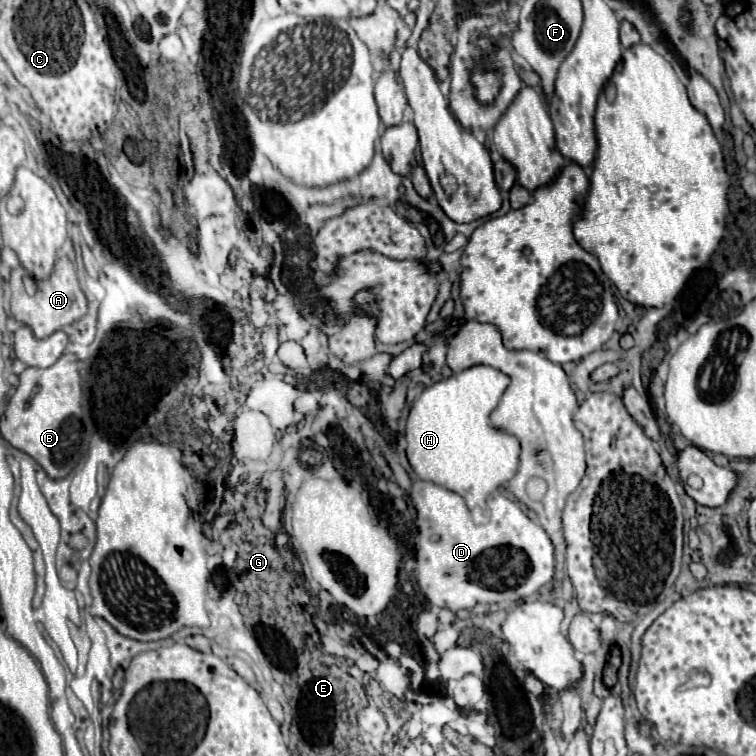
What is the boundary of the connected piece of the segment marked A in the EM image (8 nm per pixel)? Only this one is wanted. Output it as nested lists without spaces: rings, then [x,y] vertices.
[[[60,258],[54,266],[52,276],[46,280],[32,279],[26,284],[24,283],[24,276],[26,276],[24,268],[12,270],[10,306],[12,306],[14,318],[20,320],[22,324],[30,326],[36,338],[48,338],[48,334],[54,334],[56,330],[80,320],[86,314],[88,302],[86,302],[84,292],[80,290],[80,284],[76,278],[76,268],[68,258]]]

